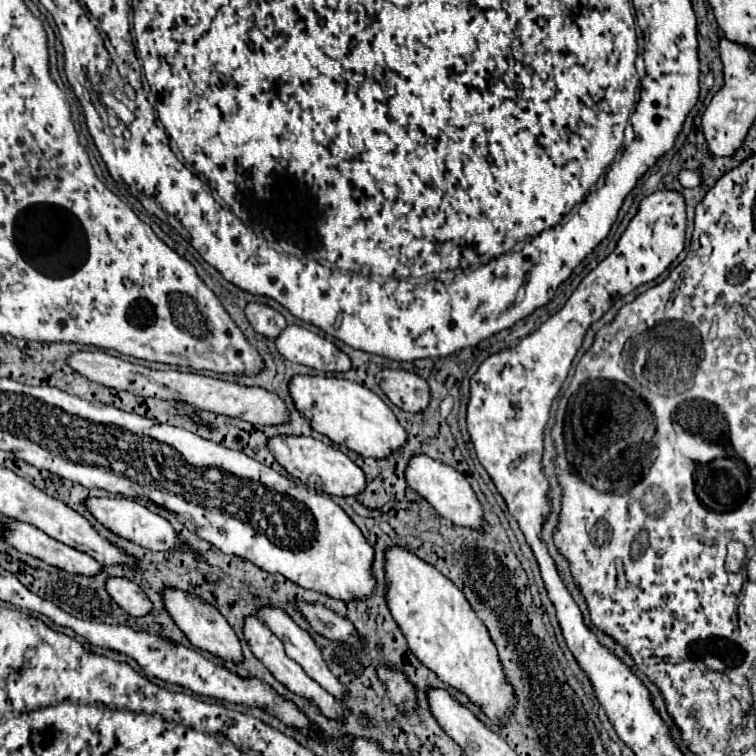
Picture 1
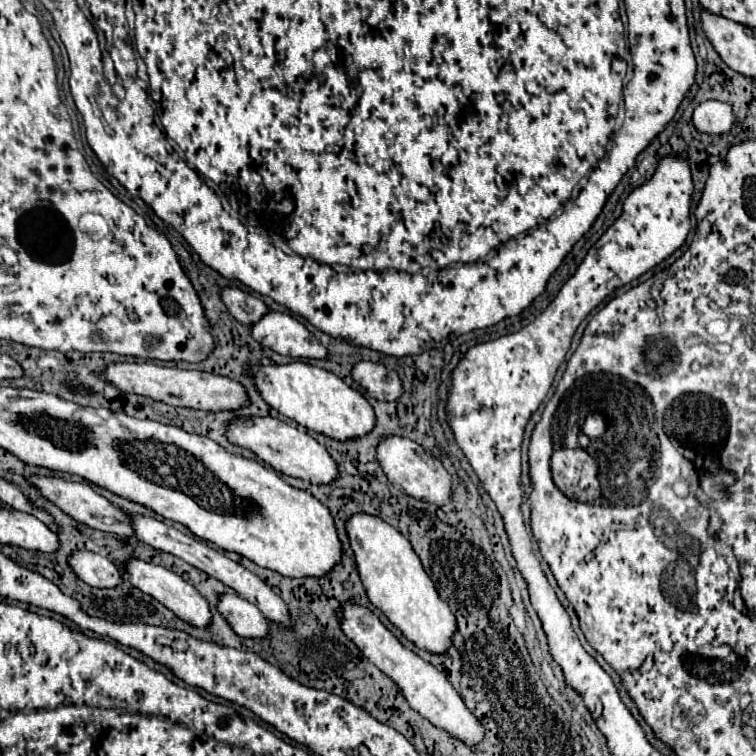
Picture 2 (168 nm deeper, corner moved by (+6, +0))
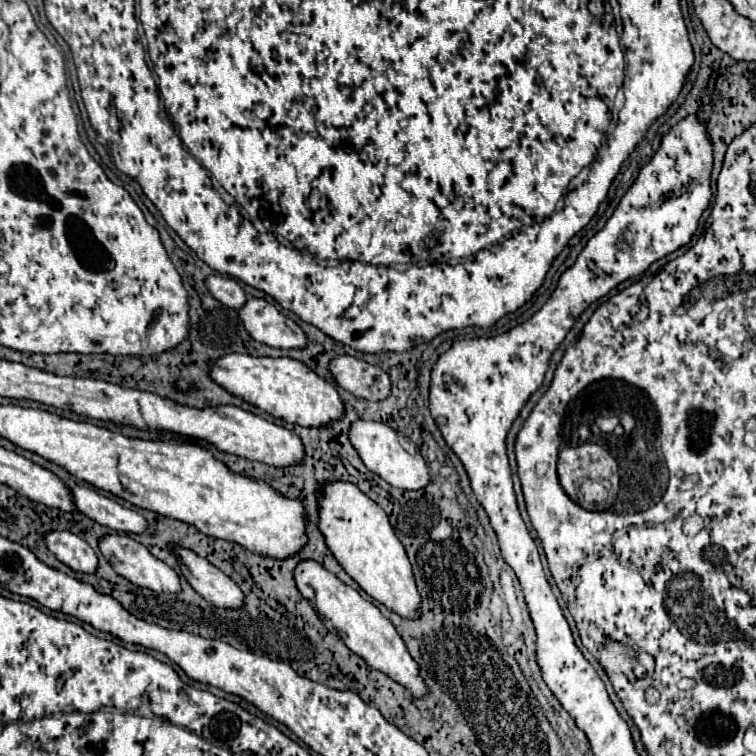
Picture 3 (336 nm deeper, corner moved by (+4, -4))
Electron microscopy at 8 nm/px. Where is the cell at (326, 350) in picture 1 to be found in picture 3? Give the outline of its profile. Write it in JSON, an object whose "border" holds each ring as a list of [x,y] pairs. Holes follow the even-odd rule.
{"border":[[[250,299],[238,313],[250,337],[258,343],[276,349],[304,349],[308,345],[306,333],[264,299]]]}

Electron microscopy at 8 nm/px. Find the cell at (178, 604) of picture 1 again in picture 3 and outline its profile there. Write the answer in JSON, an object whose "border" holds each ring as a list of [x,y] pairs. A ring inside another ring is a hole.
{"border":[[[114,533],[114,535],[102,537],[100,539],[100,551],[118,575],[122,575],[124,579],[128,579],[130,583],[134,583],[138,587],[144,587],[144,589],[150,589],[156,593],[180,593],[182,591],[178,573],[172,567],[168,567],[164,561],[156,559],[144,545],[140,545],[138,541],[134,541],[128,535]]]}

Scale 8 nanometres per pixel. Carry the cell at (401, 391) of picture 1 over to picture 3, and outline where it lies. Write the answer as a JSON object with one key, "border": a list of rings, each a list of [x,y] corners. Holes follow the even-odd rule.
{"border":[[[350,355],[334,359],[330,363],[330,371],[342,389],[362,399],[384,401],[392,391],[392,383],[386,371]]]}

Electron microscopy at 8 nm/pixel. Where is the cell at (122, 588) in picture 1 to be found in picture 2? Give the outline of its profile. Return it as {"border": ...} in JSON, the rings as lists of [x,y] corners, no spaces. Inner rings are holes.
{"border":[[[74,551],[68,557],[72,571],[90,587],[116,587],[122,581],[118,567],[92,551]]]}

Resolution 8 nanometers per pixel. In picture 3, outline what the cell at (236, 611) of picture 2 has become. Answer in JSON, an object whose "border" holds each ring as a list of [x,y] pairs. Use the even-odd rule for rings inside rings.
{"border":[[[178,549],[176,553],[180,557],[182,575],[208,603],[222,609],[240,609],[244,605],[244,593],[240,587],[220,569],[188,549]]]}

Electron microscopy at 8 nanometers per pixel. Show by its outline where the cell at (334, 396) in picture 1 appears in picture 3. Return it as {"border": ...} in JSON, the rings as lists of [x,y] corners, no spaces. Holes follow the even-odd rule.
{"border":[[[230,353],[218,359],[210,369],[210,377],[226,391],[260,407],[272,417],[302,427],[324,427],[344,417],[344,401],[336,387],[318,377],[308,365],[290,357],[252,357],[246,353]]]}

